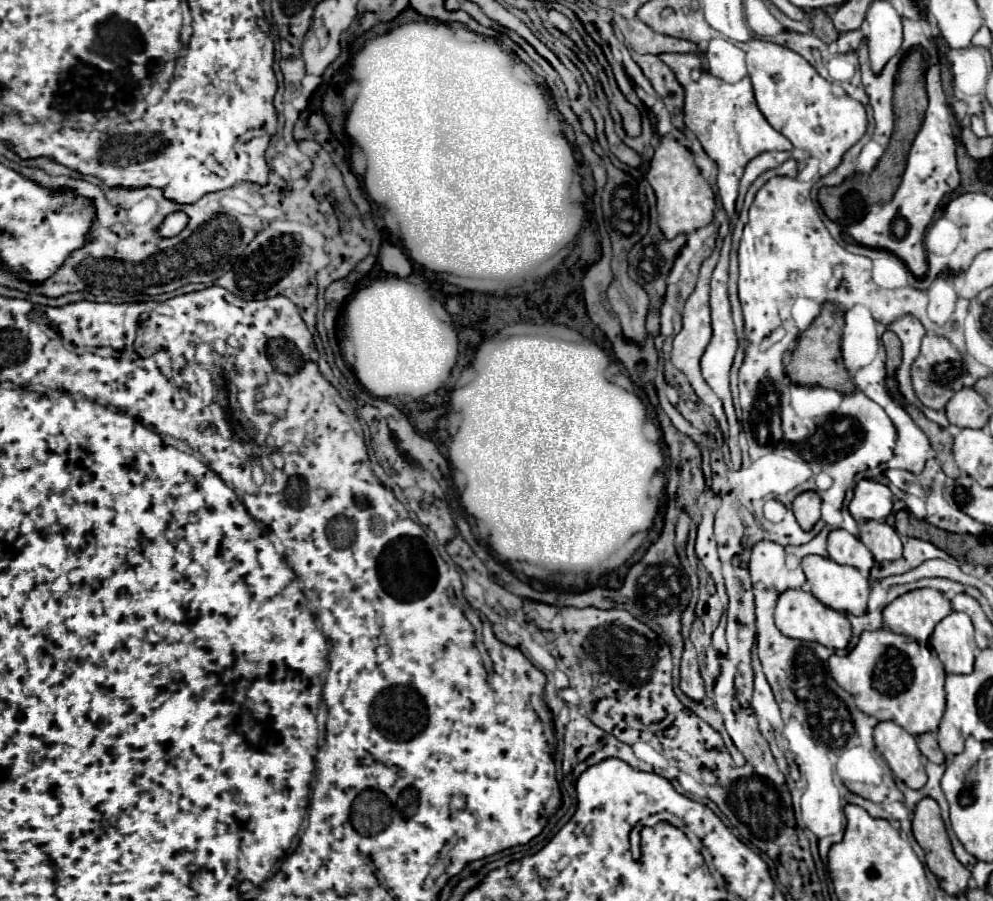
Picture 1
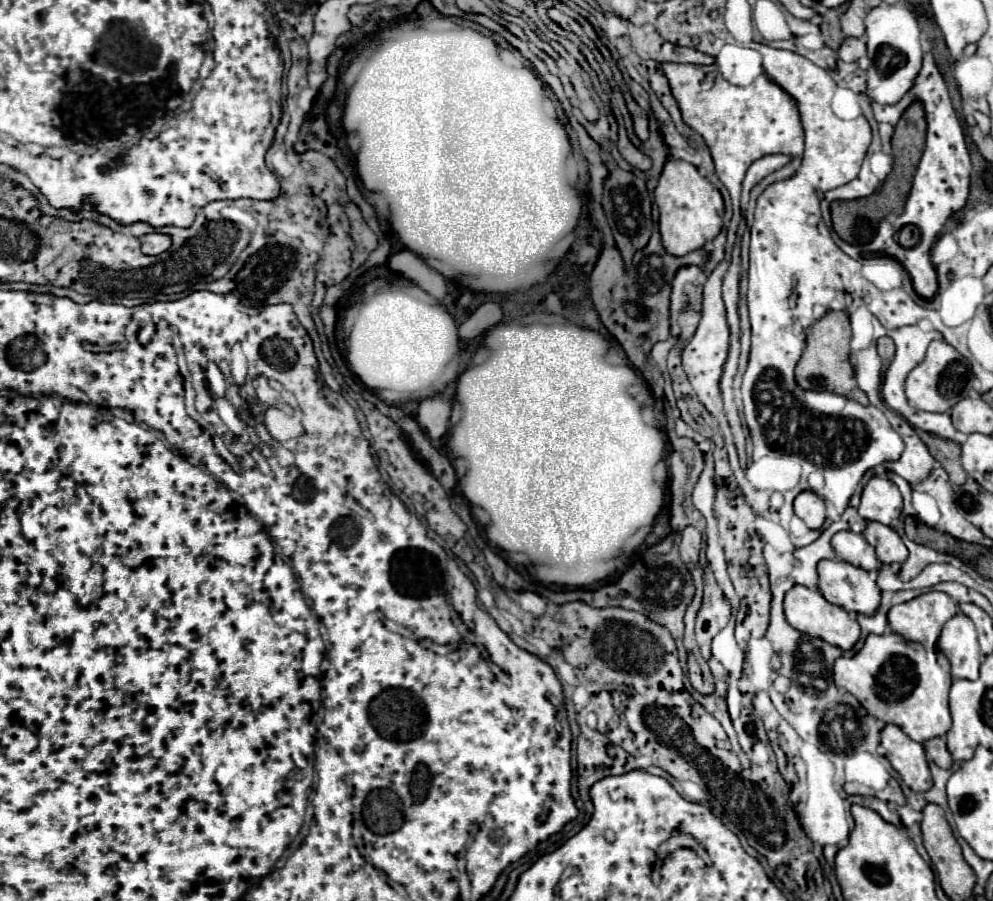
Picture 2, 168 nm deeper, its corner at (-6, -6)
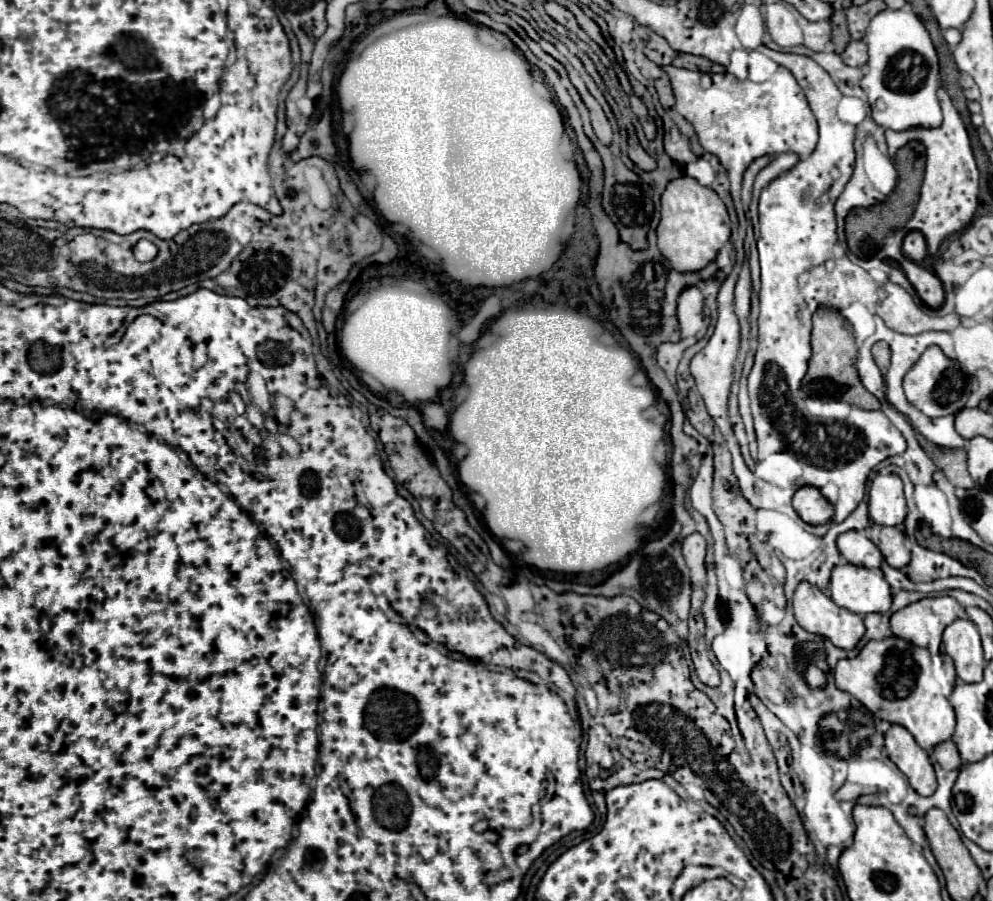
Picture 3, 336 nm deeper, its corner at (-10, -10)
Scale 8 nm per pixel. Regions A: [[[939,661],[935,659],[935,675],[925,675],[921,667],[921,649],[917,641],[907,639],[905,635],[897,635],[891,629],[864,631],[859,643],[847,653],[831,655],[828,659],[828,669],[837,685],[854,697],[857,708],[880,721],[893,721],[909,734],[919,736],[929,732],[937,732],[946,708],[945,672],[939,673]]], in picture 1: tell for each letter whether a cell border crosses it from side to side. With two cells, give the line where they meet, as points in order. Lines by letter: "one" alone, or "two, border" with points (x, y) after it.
A: one

